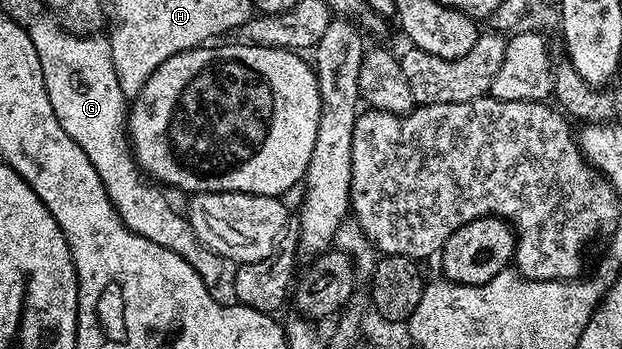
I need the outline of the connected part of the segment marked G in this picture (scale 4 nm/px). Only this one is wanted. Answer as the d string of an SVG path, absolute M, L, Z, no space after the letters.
M41 18L34 21L28 28L28 33L34 42L34 50L38 50L38 62L42 62L42 78L46 78L46 94L50 94L50 106L54 106L54 114L62 130L66 130L66 134L70 134L70 138L74 138L74 142L82 146L86 158L90 158L90 166L94 166L94 170L97 171L97 176L101 179L101 184L120 221L134 234L150 238L150 242L158 242L158 246L166 250L174 250L174 254L178 254L186 262L190 262L190 266L194 266L194 274L198 274L198 278L202 278L204 284L216 286L224 276L225 261L196 237L181 213L170 210L161 189L145 177L132 159L132 149L126 135L126 98L122 94L122 86L118 86L118 74L114 74L114 58L110 54L109 41L105 37L103 40L103 35L100 34L68 32L56 18Z

